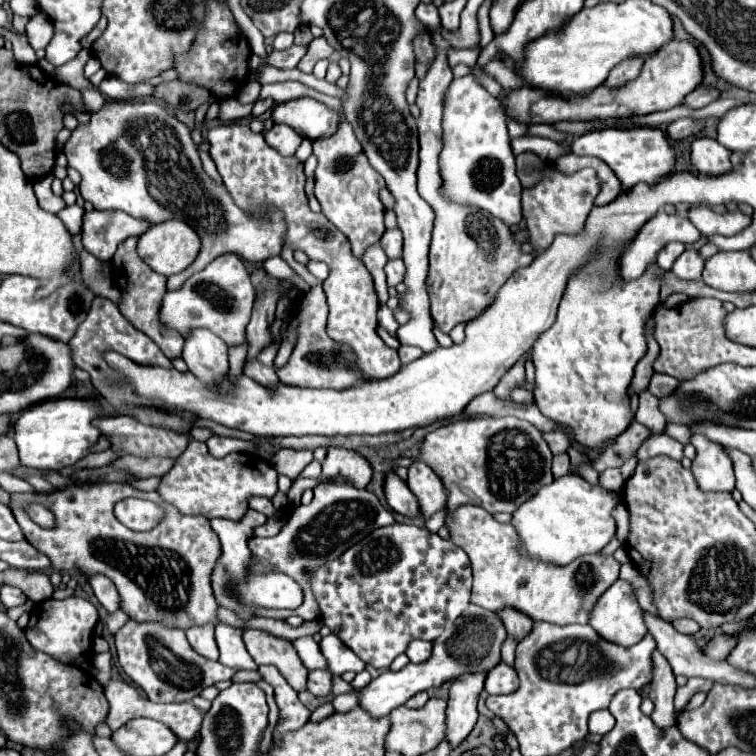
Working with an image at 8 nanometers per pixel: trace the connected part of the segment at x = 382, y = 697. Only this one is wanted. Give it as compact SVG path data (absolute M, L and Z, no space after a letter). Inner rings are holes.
M474 608L474 610L466 612L464 616L460 616L452 626L448 626L434 640L432 658L428 658L426 662L422 662L422 664L412 664L410 662L400 672L388 670L388 672L380 674L376 680L372 680L368 686L364 686L360 690L352 688L352 684L344 682L340 676L334 676L332 692L334 694L356 692L360 708L364 708L372 718L382 718L382 716L388 716L394 708L402 706L408 698L412 698L414 694L418 694L422 690L442 686L444 682L448 682L452 678L458 678L460 674L466 674L466 672L494 668L500 662L500 646L502 646L504 638L506 638L506 628L496 618L496 614L490 612L490 610L484 610L484 608Z

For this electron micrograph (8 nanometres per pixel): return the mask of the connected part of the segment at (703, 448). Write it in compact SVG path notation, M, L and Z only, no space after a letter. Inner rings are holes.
M692 434L690 440L696 448L696 458L692 460L692 472L702 490L735 489L735 477L732 458L728 458L722 444L708 440L702 434Z

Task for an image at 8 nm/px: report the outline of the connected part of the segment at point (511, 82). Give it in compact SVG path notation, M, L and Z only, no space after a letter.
M492 60L492 62L488 62L488 64L484 66L484 70L496 78L503 90L527 86L525 82L518 78L518 75L512 68L508 68L508 66L506 66L504 62L500 62L500 60Z

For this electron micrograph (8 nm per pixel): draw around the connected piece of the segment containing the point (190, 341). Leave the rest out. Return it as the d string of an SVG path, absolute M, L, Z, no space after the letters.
M194 330L184 340L182 358L188 370L202 382L214 382L228 374L228 346L212 330Z

